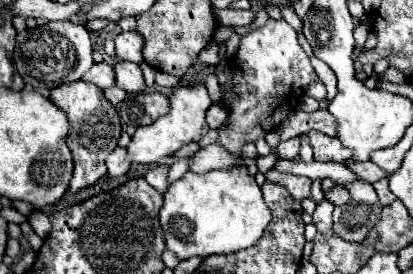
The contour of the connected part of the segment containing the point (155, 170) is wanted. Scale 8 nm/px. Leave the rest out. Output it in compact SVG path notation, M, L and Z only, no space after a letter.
M161 164L161 166L151 166L145 174L145 180L161 194L165 194L167 190L167 172L169 172L169 166Z

